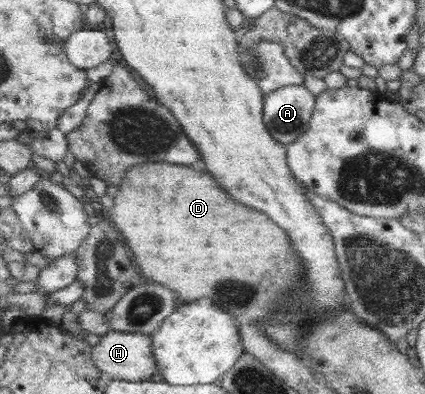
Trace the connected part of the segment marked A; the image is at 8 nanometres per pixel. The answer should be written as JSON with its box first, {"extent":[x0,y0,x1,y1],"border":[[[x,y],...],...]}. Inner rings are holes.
{"extent":[264,85,316,146],"border":[[[288,85],[266,94],[264,120],[268,130],[285,146],[296,142],[309,129],[316,101],[303,85]]]}

